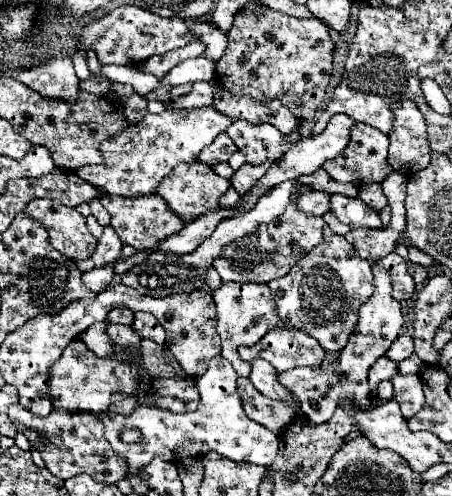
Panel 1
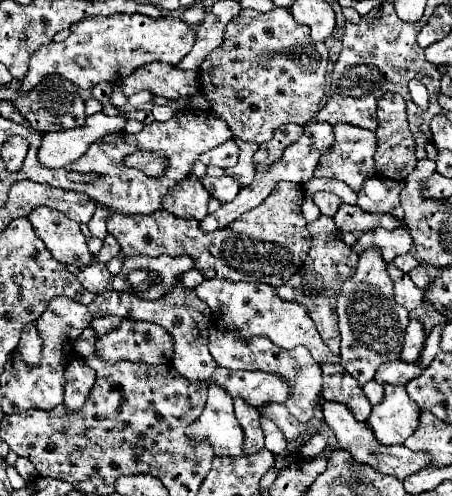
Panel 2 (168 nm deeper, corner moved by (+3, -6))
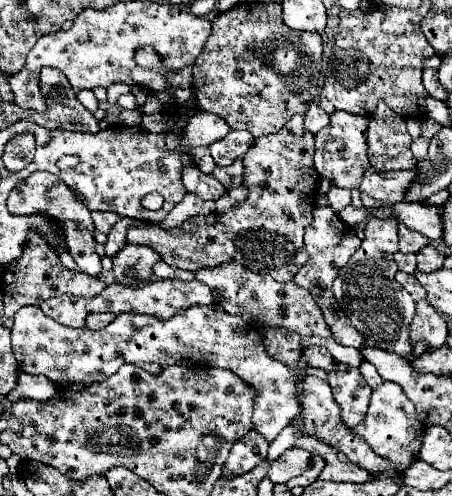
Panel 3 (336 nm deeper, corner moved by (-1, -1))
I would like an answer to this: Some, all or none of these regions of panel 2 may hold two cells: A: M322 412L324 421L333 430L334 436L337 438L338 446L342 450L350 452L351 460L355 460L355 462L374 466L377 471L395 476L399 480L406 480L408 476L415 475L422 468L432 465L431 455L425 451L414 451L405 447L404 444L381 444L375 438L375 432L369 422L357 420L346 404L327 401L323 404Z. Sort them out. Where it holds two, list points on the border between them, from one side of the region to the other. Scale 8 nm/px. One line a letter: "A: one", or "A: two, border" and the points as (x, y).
A: one

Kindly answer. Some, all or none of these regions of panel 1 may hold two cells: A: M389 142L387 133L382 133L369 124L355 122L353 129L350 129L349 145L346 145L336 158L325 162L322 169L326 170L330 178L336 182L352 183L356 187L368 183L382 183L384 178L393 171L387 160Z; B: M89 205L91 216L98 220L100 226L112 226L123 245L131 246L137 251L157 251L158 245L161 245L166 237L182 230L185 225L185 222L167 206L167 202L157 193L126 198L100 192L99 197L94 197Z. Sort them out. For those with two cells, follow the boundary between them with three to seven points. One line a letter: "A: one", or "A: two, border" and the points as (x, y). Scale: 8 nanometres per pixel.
A: one
B: two, border (99, 197), (98, 200), (109, 214), (110, 224)

